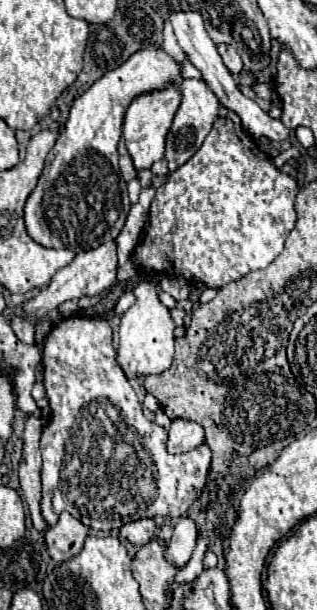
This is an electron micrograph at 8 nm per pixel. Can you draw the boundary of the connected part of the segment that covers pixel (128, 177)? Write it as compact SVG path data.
M120 141L120 145L118 145L118 153L120 153L120 173L122 173L124 181L130 183L132 179L136 179L136 169L134 169L132 157L130 157L124 141Z

